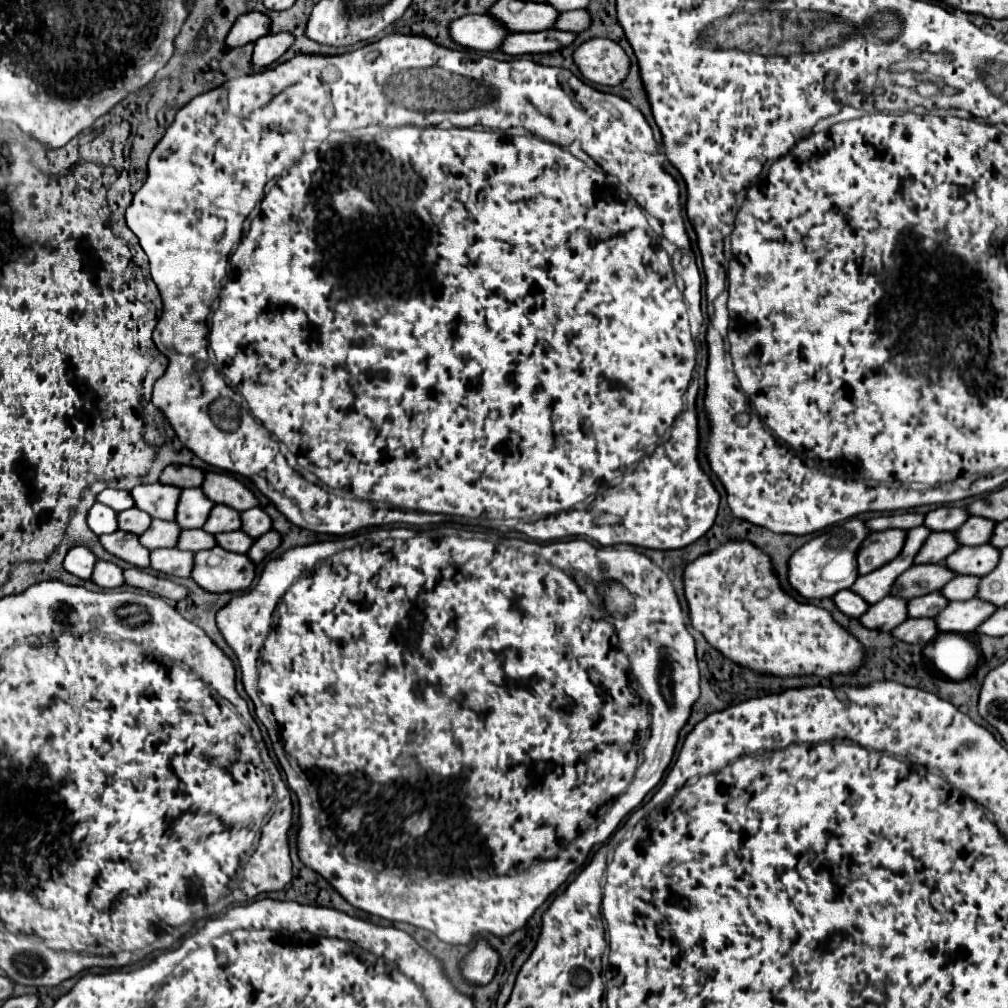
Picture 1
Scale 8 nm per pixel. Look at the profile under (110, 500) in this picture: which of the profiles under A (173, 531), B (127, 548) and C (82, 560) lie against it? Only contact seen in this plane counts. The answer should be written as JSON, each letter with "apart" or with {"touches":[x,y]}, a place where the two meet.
{"A":"apart","B":"apart","C":"apart"}

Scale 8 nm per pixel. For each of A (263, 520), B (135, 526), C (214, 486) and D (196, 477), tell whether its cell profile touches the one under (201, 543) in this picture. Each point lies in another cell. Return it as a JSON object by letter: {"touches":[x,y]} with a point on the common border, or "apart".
{"A":"apart","B":"apart","C":"apart","D":"apart"}

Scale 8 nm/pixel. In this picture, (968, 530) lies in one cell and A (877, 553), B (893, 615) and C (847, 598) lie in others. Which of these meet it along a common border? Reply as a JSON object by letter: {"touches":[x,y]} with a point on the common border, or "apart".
{"A":"apart","B":"apart","C":"apart"}

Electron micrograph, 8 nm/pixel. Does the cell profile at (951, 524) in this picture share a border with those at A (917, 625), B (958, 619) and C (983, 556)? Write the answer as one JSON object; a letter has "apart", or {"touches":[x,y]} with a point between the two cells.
{"A":"apart","B":"apart","C":"apart"}

